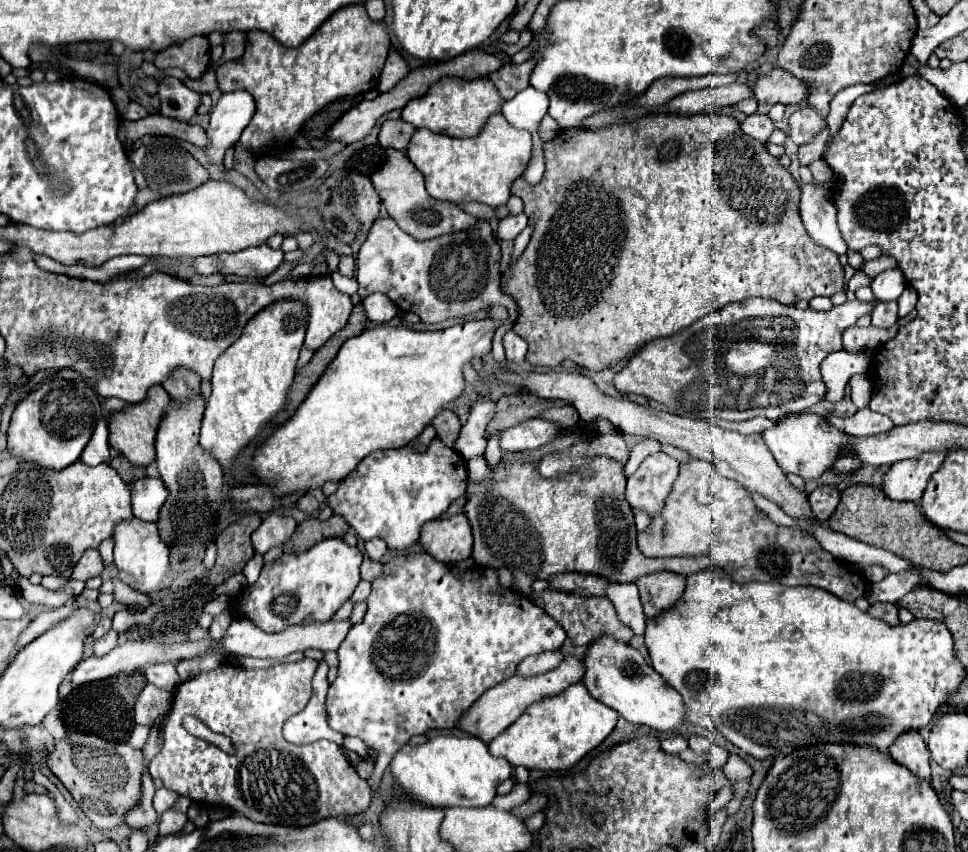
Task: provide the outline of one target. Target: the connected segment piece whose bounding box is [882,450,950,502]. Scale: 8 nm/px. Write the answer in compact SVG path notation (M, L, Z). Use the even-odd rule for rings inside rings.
M950 450L924 452L918 458L900 460L890 466L884 476L882 490L892 500L910 500L920 502L930 476L940 468Z

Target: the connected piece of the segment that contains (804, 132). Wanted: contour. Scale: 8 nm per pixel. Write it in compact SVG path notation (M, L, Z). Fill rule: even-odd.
M802 106L794 110L788 118L788 124L790 124L790 138L798 146L810 142L818 132L826 128L826 120L820 116L820 110L812 106Z

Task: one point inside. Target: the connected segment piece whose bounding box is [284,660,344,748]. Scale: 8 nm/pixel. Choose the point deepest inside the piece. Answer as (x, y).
(310, 725)

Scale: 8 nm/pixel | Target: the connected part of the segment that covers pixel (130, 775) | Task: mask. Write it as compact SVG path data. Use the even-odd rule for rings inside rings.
M64 724L66 738L56 742L46 754L46 764L54 776L66 786L82 812L102 830L116 828L124 814L140 800L140 778L144 770L142 750L134 750L126 742L112 742L96 734L84 734Z

